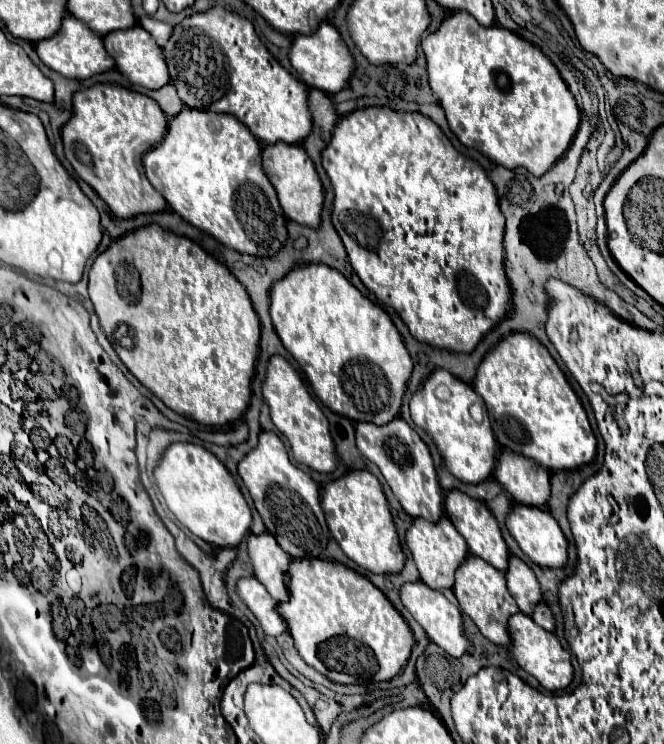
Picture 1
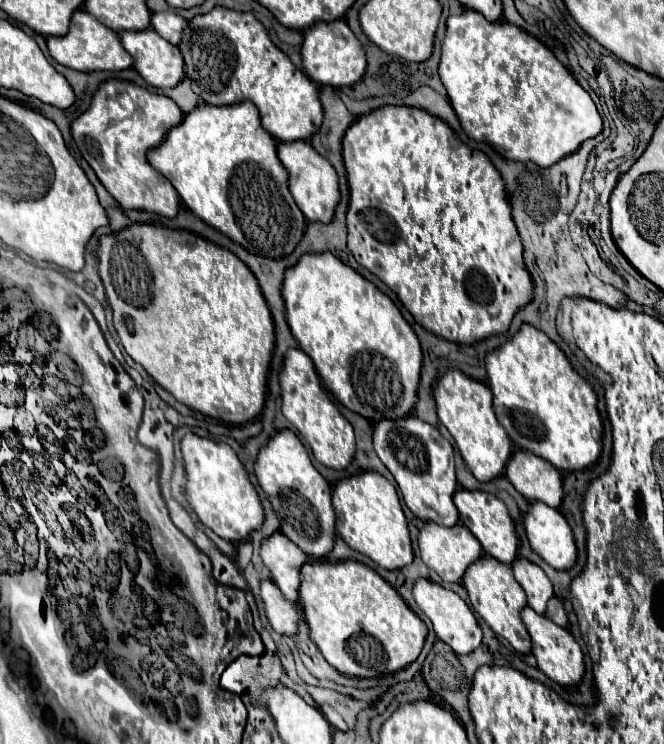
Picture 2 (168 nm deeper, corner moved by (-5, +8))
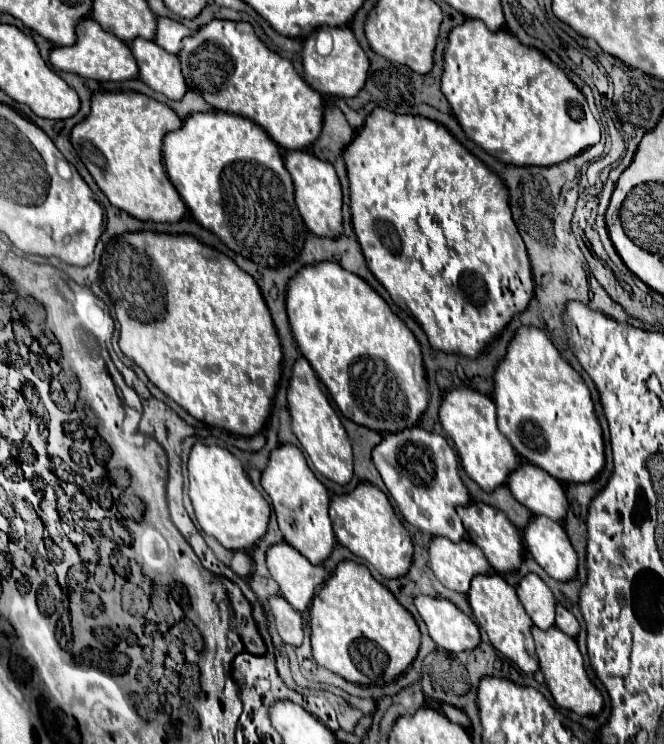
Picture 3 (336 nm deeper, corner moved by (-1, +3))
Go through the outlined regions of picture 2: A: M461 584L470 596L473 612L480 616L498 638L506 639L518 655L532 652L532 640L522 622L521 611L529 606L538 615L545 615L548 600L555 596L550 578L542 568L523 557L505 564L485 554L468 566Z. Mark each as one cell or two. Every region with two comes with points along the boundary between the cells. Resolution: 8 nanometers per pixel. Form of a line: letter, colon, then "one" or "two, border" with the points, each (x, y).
A: two, border (511, 564), (513, 576), (526, 595), (527, 605)

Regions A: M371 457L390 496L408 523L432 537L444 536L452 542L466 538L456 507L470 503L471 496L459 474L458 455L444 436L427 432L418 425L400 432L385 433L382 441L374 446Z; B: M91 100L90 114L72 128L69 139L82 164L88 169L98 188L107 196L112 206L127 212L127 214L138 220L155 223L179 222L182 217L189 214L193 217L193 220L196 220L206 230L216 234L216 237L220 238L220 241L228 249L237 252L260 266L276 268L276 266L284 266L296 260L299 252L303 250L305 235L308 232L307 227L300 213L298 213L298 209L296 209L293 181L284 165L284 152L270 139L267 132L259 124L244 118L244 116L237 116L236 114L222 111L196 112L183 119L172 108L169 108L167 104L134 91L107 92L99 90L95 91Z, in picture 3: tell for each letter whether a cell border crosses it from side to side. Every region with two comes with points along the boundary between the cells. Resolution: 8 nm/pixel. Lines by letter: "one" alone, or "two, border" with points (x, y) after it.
A: one
B: two, border (183, 119), (179, 127), (162, 139), (161, 151), (165, 174), (181, 197), (188, 213)

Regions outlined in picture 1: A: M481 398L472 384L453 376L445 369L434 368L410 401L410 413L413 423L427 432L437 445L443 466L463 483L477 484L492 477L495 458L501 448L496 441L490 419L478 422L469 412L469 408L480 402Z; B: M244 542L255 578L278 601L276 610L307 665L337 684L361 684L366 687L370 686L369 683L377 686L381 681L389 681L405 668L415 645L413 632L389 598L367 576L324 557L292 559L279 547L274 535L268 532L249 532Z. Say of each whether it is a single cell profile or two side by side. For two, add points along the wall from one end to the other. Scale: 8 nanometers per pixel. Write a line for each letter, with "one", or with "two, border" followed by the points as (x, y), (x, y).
A: one
B: two, border (292, 559), (289, 562), (286, 574), (287, 599), (278, 602)

